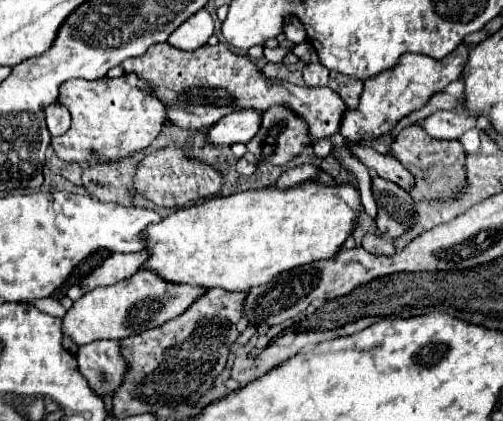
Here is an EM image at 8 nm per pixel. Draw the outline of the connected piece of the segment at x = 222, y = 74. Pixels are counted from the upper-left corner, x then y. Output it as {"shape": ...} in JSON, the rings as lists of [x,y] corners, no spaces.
{"shape":[[[164,42],[150,46],[144,56],[124,60],[122,68],[126,72],[138,74],[140,78],[146,78],[152,84],[158,98],[162,98],[162,102],[166,104],[168,120],[172,120],[180,128],[190,130],[210,128],[234,110],[256,108],[264,112],[270,106],[288,104],[308,122],[310,138],[314,142],[336,134],[340,128],[342,114],[346,110],[344,100],[334,90],[308,86],[302,88],[278,78],[270,80],[254,66],[254,62],[246,54],[238,54],[230,50],[226,44],[206,44],[194,52],[184,52]]]}

